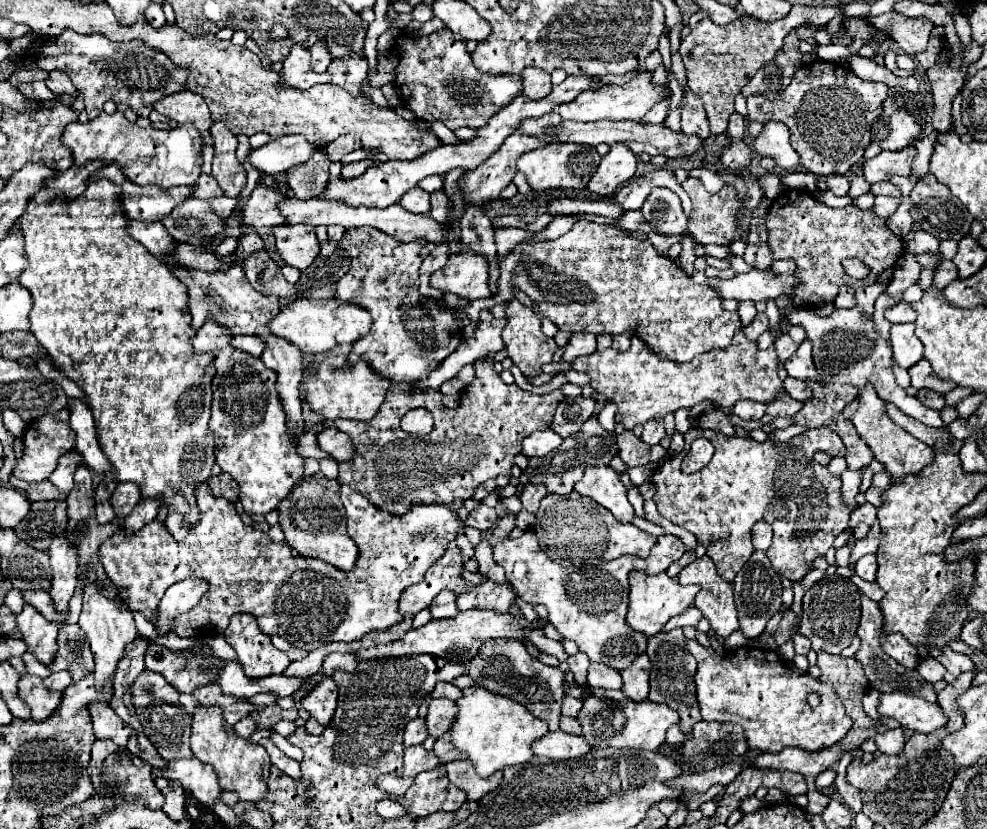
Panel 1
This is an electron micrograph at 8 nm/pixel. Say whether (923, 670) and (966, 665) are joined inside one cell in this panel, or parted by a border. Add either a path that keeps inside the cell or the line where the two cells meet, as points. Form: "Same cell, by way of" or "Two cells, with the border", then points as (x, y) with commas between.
Two cells, with the border (930, 657), (937, 658), (946, 667), (947, 672), (943, 679)

